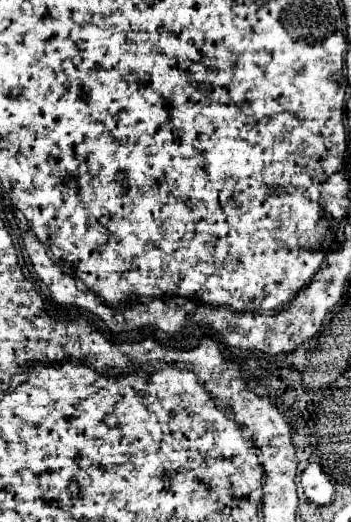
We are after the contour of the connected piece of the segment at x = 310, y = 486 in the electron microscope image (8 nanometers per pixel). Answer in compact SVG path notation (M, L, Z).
M309 463L301 475L301 485L305 495L317 505L329 505L335 499L335 489L329 477L321 471L319 465Z

